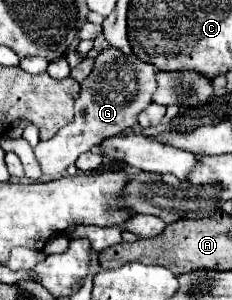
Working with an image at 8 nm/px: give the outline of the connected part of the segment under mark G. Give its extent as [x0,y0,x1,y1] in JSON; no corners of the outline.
[34,47,158,173]

